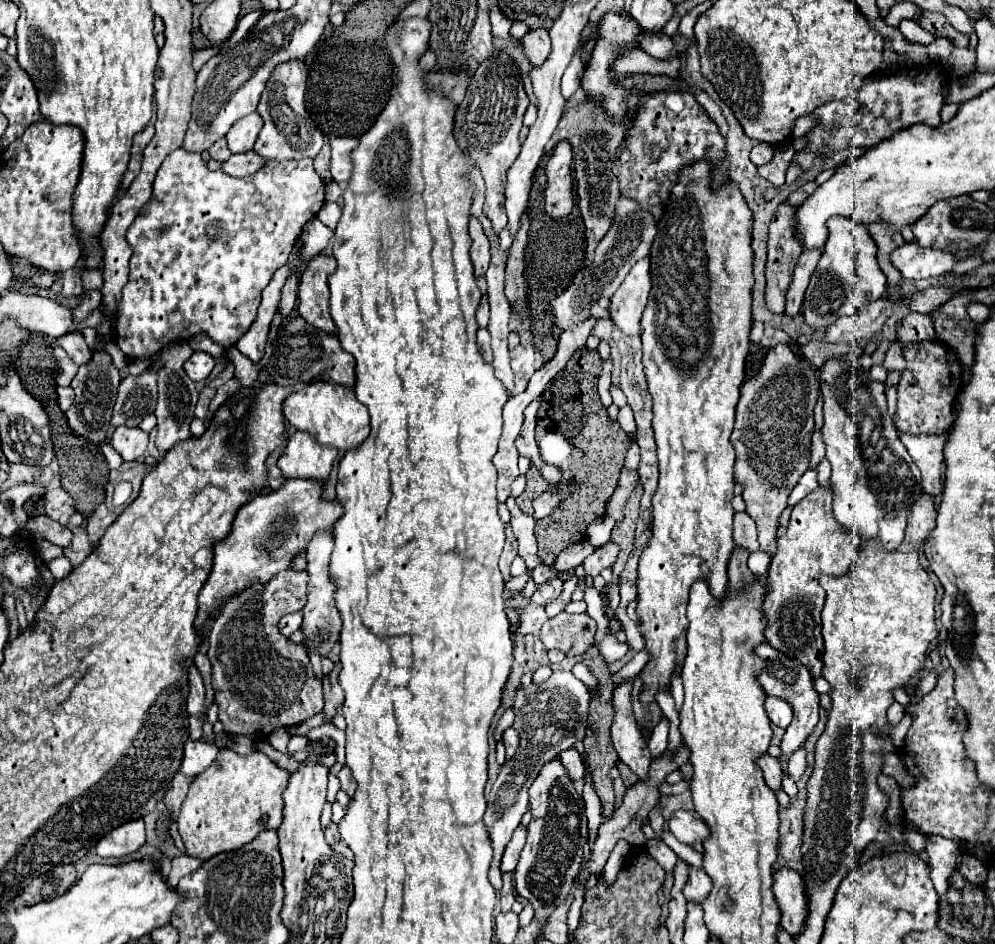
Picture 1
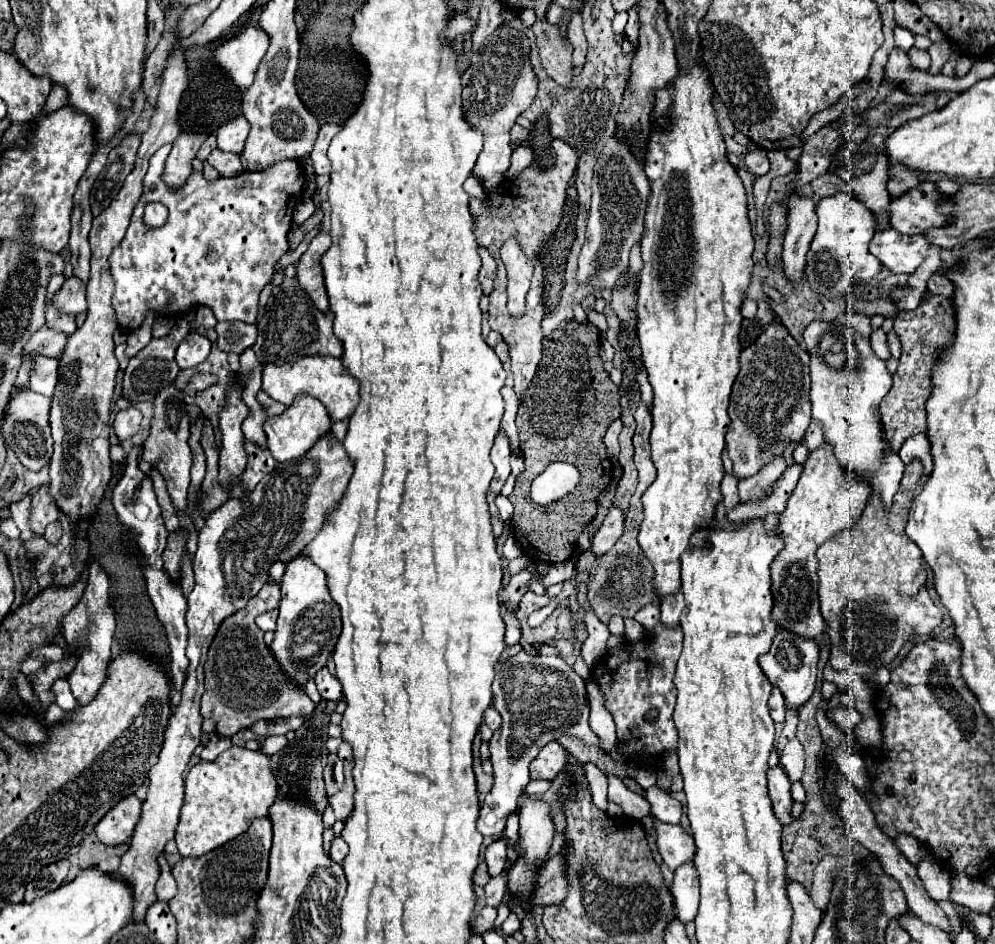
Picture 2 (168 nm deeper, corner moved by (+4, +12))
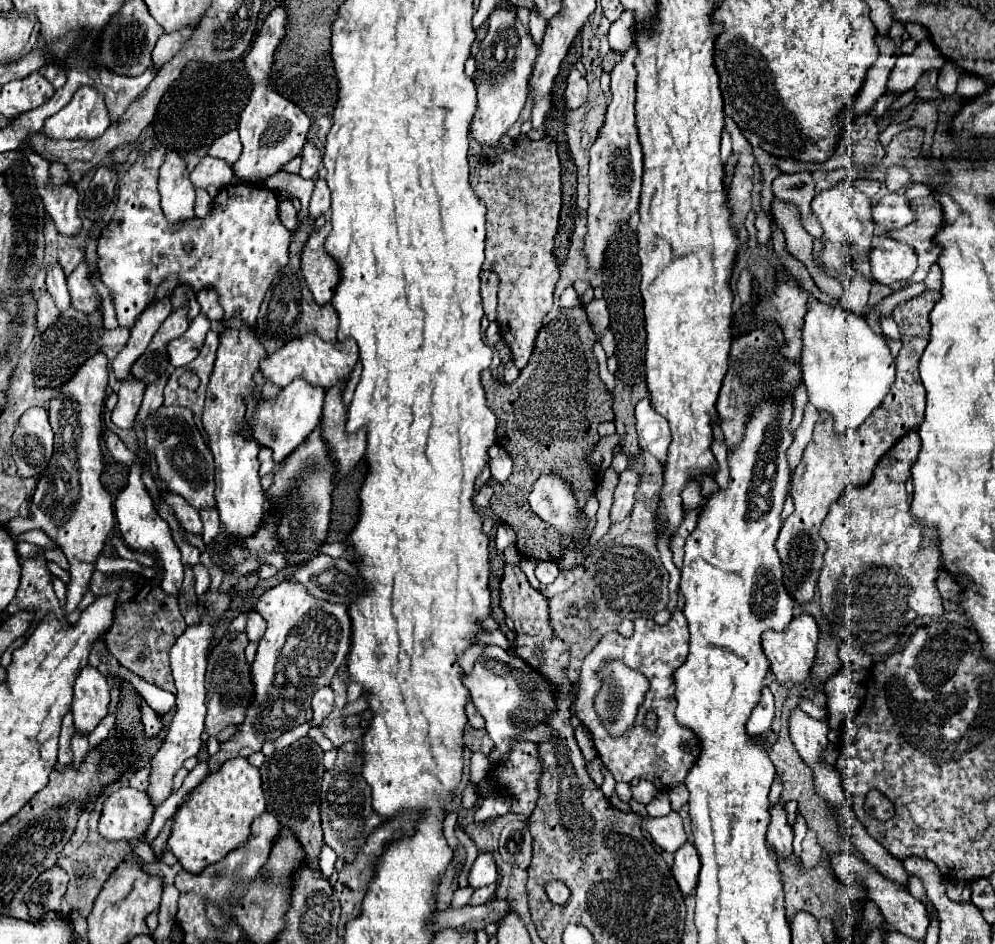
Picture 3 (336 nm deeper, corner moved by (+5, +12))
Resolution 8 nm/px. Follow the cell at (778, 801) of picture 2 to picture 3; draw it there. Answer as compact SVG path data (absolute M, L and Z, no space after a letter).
M783 802L775 804L771 808L771 824L767 830L767 842L775 846L775 854L779 860L789 858L791 854L791 842L793 842L793 830L787 824L787 814L783 808Z

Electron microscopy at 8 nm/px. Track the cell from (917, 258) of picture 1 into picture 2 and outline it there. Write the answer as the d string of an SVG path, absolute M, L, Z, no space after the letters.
M894 228L876 232L870 242L870 252L894 274L912 274L924 262L928 250L926 240L914 242L912 236L898 234Z

